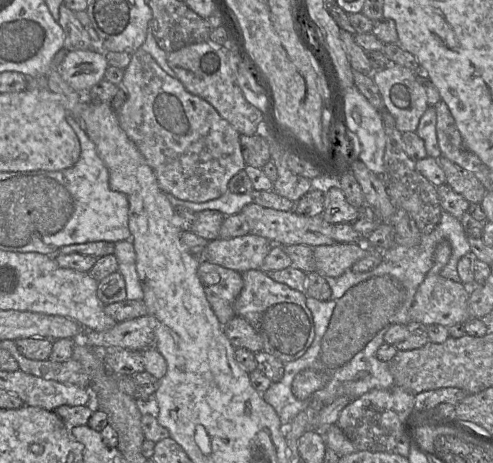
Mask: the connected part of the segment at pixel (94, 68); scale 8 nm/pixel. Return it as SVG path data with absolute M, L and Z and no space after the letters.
M93 50L68 51L60 65L60 74L75 91L89 93L104 78L107 67L106 56Z

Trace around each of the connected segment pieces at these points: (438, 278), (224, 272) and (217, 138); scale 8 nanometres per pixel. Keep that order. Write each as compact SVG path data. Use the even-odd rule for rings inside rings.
M448 240L440 242L436 247L433 266L414 296L409 310L409 321L420 322L426 326L439 324L448 328L456 323L465 323L471 318L468 311L470 286L446 279L440 274L443 267L448 263L451 252L452 248Z
M201 260L198 268L198 276L204 286L206 298L213 312L220 324L224 326L236 316L234 303L243 288L242 273L210 263L206 260ZM208 273L219 274L219 282L208 285L205 280L205 276Z
M141 47L132 53L119 87L127 92L127 100L118 112L119 124L153 169L165 193L203 203L228 191L228 182L245 169L246 163L240 134L211 104L188 92Z

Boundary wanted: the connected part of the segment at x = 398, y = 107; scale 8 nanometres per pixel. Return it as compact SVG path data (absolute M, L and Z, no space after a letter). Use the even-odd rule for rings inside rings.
M391 64L384 70L373 72L372 79L379 89L385 109L395 119L397 129L401 133L416 132L420 119L429 106L425 87L416 72L399 64Z

